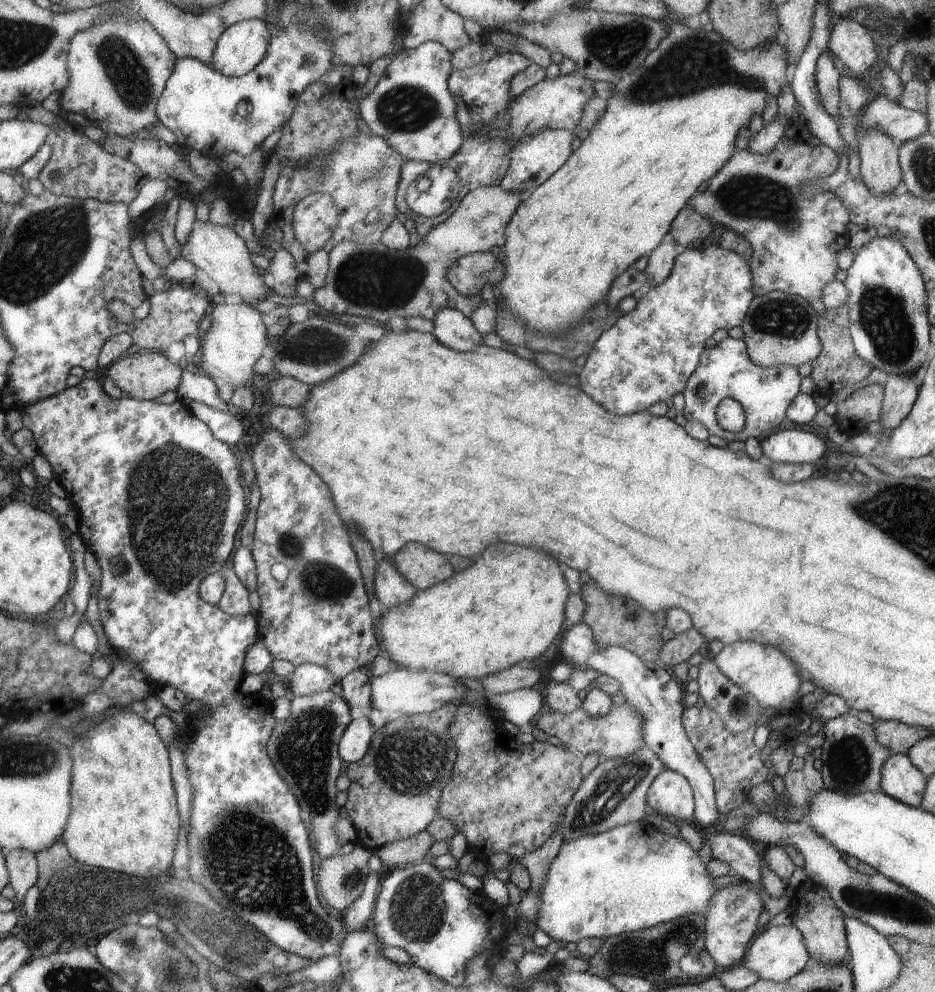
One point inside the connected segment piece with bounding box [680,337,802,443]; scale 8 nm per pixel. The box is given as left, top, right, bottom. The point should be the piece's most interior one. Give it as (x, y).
(725, 370)

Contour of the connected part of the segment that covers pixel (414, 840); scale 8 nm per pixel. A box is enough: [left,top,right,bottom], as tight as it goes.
[372,831,433,867]

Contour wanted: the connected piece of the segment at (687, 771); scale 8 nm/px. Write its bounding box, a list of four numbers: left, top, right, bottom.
[561,623,719,833]

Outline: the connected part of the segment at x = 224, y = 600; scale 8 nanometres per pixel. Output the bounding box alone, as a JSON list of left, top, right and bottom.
[218,567,250,615]

